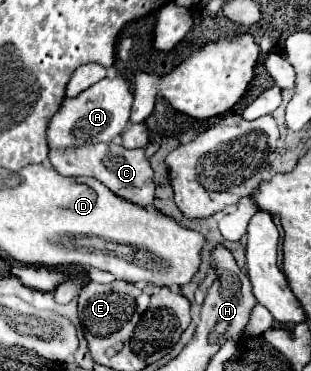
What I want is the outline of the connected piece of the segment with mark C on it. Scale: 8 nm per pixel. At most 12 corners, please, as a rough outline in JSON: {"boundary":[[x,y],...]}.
{"boundary":[[54,149],[62,175],[88,175],[140,207],[154,201],[144,149]]}

